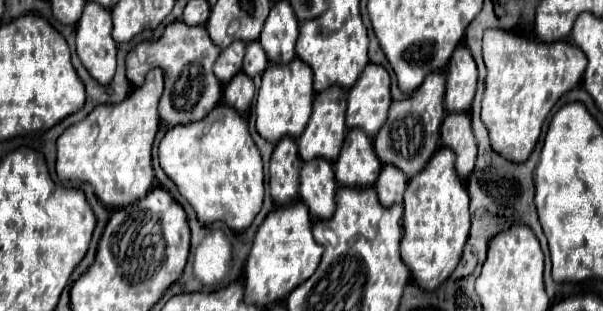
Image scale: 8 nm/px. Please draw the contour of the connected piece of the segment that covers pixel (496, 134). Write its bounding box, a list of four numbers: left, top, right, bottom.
[481,29,587,163]

